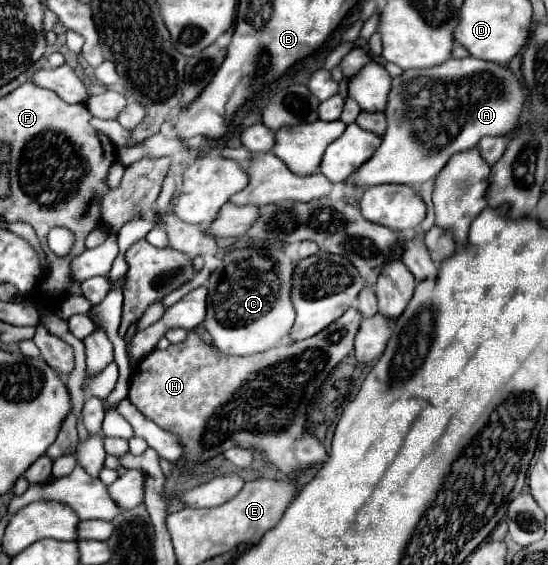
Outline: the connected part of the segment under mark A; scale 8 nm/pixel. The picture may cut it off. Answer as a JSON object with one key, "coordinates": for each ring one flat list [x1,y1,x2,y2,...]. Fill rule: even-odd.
{"coordinates":[[451,58,439,66,423,70,405,70,399,78,393,78,393,88,389,94,387,106,387,132,383,144,373,154,373,158,363,164,347,182,357,186,375,186,375,184,405,184,419,186,435,178,449,158,457,152,475,148,483,136,507,136,517,124,525,108,525,90,523,80,517,78,505,64,495,64,479,58]]}

